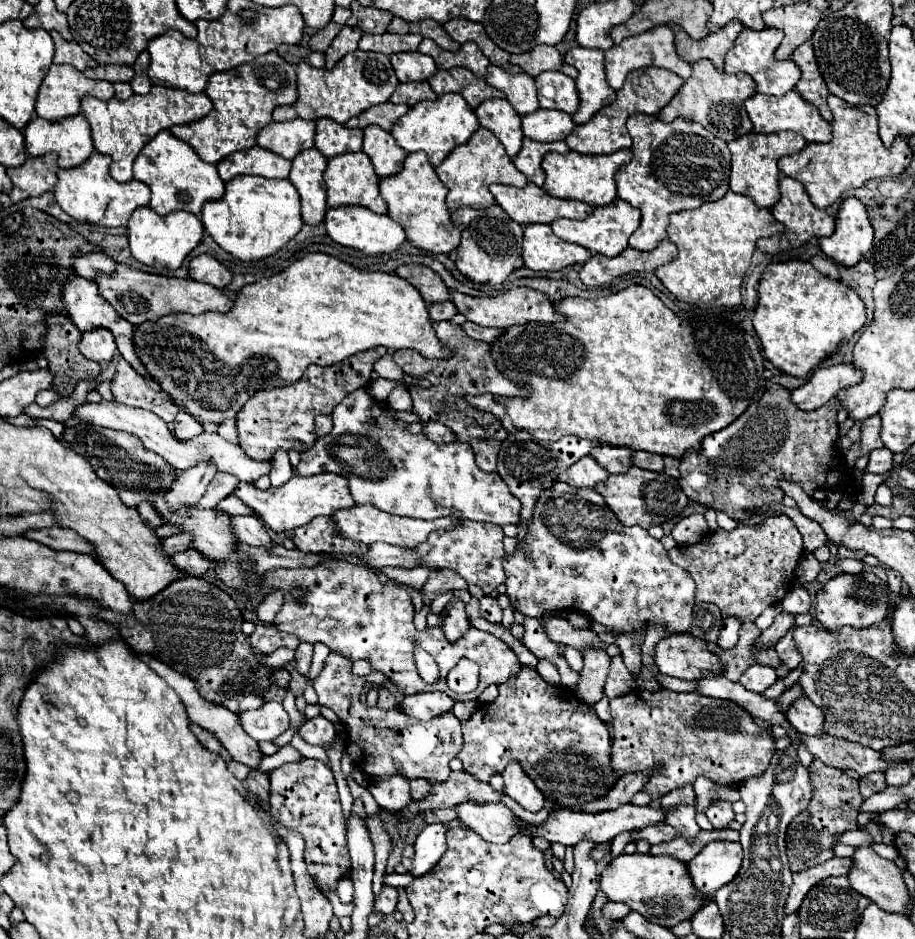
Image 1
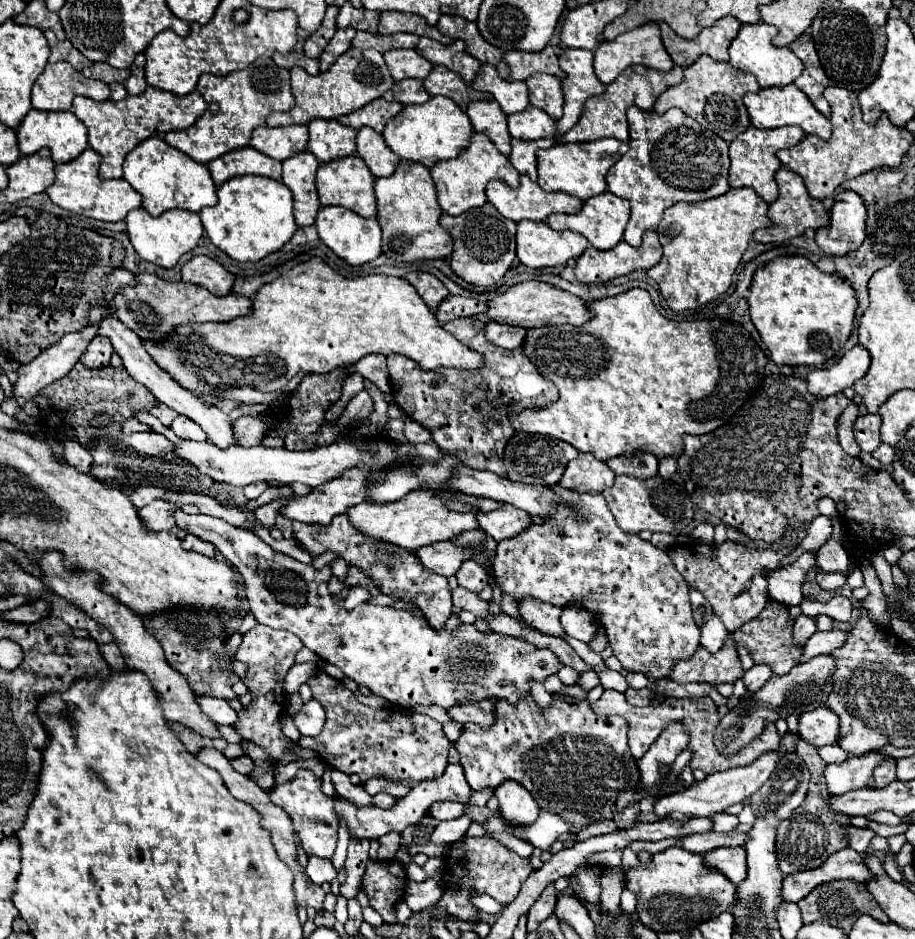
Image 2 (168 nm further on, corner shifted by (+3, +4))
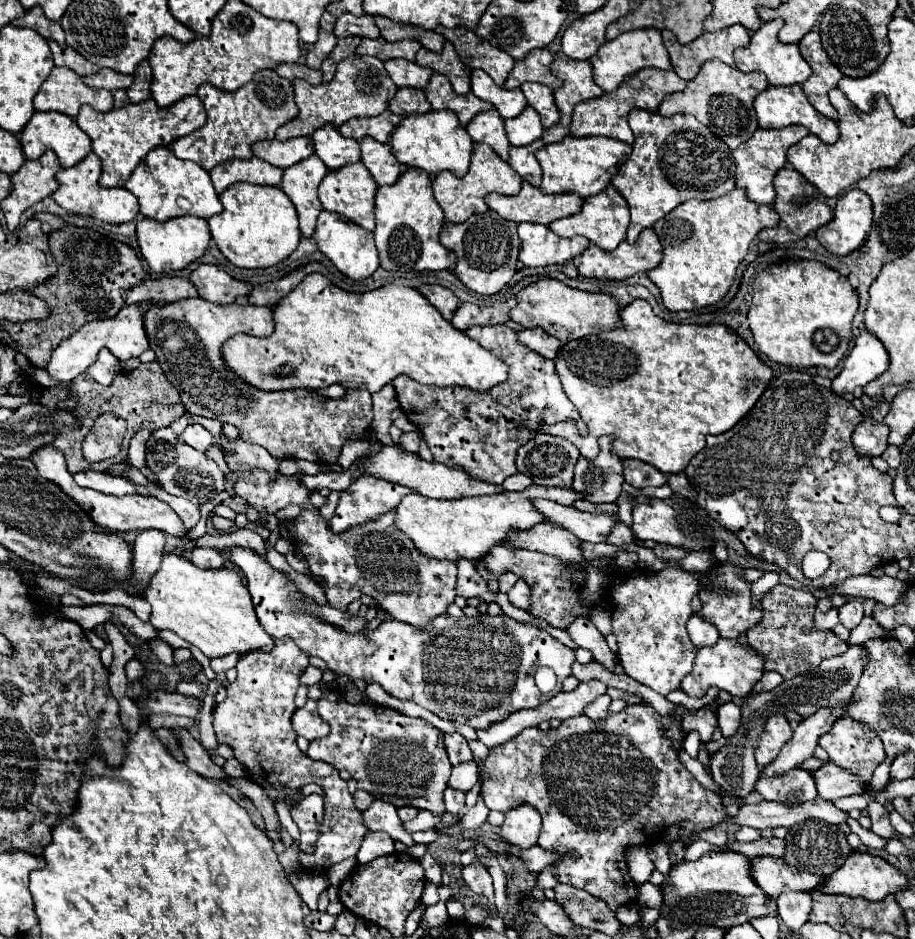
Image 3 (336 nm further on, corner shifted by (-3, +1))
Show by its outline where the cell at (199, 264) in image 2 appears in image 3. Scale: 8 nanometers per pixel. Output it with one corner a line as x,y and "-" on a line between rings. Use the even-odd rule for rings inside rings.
200,264
192,274
190,282
196,286
198,296
210,300
214,304
232,304
252,290
248,282
240,282
220,270
214,264

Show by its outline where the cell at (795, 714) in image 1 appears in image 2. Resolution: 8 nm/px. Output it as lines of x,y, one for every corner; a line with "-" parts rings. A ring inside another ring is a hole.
820,707
818,711
802,713
798,725
800,737
814,747
820,745
836,745
840,733
840,719
828,707

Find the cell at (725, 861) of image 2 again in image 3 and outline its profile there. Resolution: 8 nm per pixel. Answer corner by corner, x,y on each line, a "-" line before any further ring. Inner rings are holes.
754,858
750,860
750,866
754,882
770,896
780,896
784,892
810,892
818,888
824,878
788,866
778,858

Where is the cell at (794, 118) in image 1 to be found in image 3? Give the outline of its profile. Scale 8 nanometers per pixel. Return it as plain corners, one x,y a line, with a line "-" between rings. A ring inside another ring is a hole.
768,86
762,94
756,96
754,100
754,110
758,116
760,128
786,128
792,124
802,124
806,126
812,134
816,134
824,144
834,144
838,140
838,126
834,120
822,116
804,96
800,86

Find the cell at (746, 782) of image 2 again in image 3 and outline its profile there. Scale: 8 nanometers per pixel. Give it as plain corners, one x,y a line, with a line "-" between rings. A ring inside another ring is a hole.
842,704
836,710
822,708
816,714
804,718
800,722
800,726
794,730
794,736
780,750
778,758
774,762
770,762
770,766
764,766
762,772
760,772
760,776
774,778
774,776
786,774
788,770
794,770
802,762
806,762
808,758
812,758
814,748
818,746
818,738
822,734
826,734
826,730
830,730
830,726
834,724
836,718
846,716
846,712
844,712
846,708
848,708
848,704

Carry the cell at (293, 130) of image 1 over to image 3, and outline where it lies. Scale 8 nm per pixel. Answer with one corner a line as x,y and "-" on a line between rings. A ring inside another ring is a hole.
300,136
300,138
292,138
292,140
258,140
252,146
254,156
280,166
280,168
288,168
308,156
314,154
314,144
312,138
308,136

